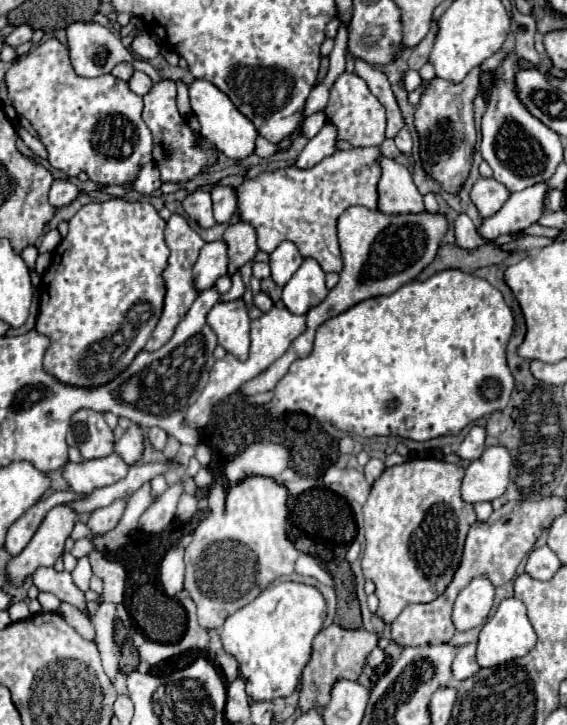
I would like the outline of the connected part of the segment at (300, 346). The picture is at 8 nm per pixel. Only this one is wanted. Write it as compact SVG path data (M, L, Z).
M348 207L338 217L336 227L338 227L338 243L340 243L342 263L344 263L344 267L340 271L338 285L334 289L330 289L328 297L318 307L308 311L306 331L292 341L288 351L276 363L272 363L272 367L264 369L256 379L252 379L240 387L242 397L272 391L296 359L310 355L312 343L314 343L314 333L324 321L344 313L346 309L358 305L360 301L366 301L370 297L390 295L404 283L410 283L436 257L440 239L444 237L448 223L446 223L444 215L440 215L440 213L430 215L428 211L424 211L420 215L384 215L382 211L368 211L366 207Z

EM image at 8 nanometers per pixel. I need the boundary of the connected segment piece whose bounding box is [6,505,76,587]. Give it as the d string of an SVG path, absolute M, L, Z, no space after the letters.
M66 505L54 507L46 515L44 523L38 527L32 541L26 545L26 549L8 561L6 565L8 583L20 587L28 577L32 577L32 573L38 567L42 565L52 567L54 561L64 551L64 541L72 533L74 519L76 513L70 507Z

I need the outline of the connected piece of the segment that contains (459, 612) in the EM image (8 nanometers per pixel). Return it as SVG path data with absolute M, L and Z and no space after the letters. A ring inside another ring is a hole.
M484 575L474 577L470 585L460 591L454 603L454 613L452 613L454 627L458 631L468 631L482 625L492 609L494 591L496 587L490 583L488 577Z

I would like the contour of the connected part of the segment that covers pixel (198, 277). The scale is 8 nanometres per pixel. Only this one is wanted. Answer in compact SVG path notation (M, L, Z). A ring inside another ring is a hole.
M224 241L206 243L200 251L198 263L194 265L194 287L196 291L212 289L216 279L228 273L228 253Z

